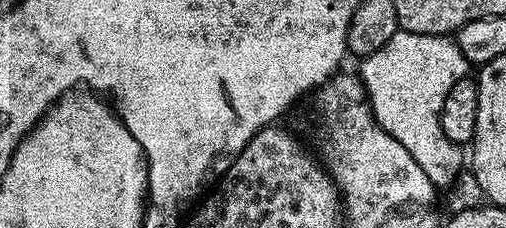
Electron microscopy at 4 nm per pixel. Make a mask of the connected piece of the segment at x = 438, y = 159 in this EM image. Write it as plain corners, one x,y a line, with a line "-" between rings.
398,29
383,49
375,49
375,53
360,60
359,66
359,78
378,125
387,129
387,133
415,157
419,169
427,173
434,187
452,187
463,173
461,166
464,163
466,166
467,155
461,152
464,151
462,144
451,141
443,133
443,101
447,101
451,85
466,78
471,71
471,64
460,52
456,38

